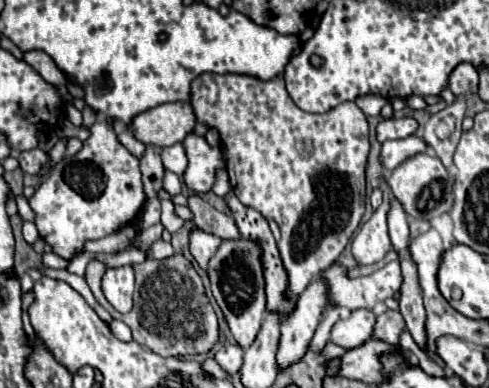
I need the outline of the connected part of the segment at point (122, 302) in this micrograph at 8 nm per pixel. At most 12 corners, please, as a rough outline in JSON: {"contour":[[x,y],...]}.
{"contour":[[106,267],[102,291],[108,303],[132,309],[134,267]]}

